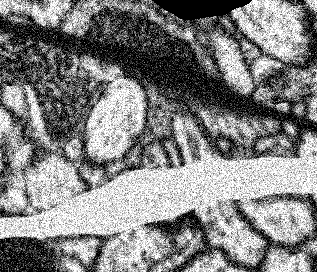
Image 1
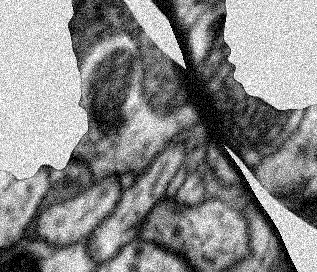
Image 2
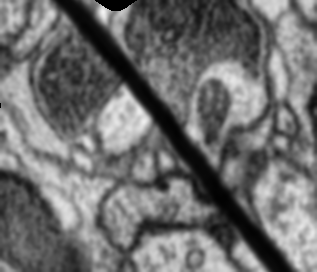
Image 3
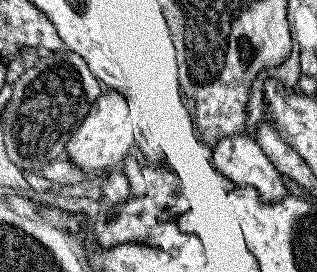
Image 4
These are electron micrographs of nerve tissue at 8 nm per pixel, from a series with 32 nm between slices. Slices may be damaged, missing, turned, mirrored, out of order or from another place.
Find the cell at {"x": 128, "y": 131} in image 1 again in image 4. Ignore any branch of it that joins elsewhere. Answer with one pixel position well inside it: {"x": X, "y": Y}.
{"x": 103, "y": 142}

